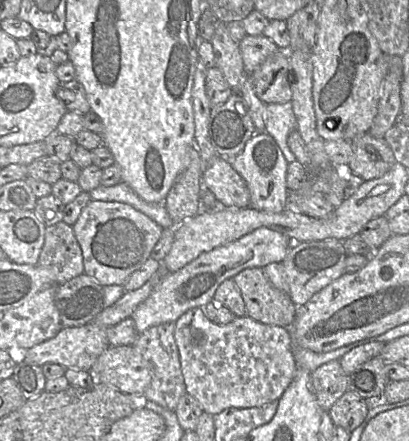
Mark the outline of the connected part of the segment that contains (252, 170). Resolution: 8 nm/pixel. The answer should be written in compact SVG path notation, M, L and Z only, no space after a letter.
M265 131L255 133L244 149L230 160L230 163L248 187L249 208L270 213L279 213L288 208L286 174L289 163L272 136Z

